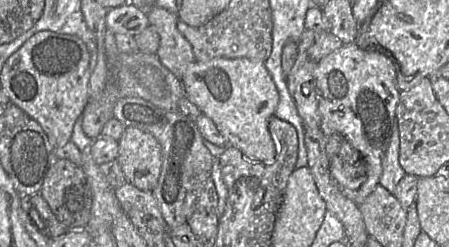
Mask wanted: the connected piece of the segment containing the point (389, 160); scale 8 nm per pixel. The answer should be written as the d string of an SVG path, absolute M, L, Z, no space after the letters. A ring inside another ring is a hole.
M394 116L394 125L392 133L390 132L390 140L382 156L382 173L378 183L392 194L398 182L406 174L399 163L399 144L399 130Z

